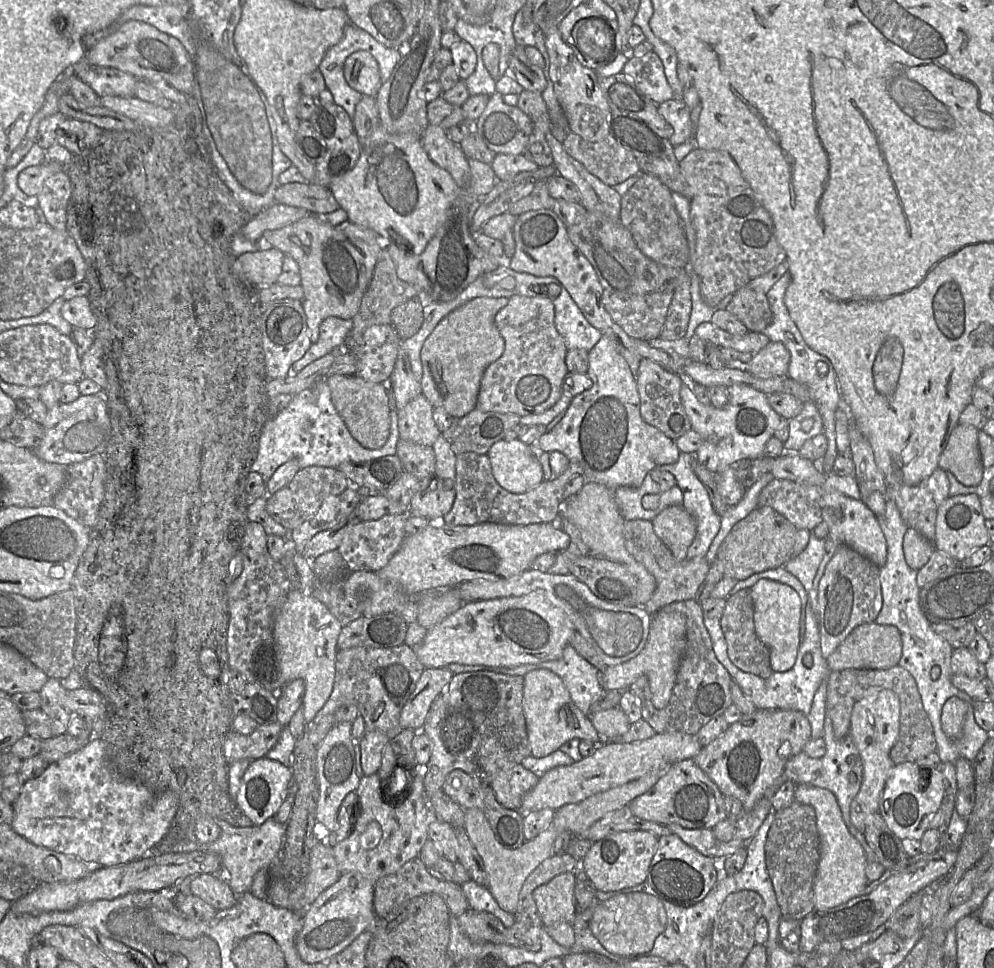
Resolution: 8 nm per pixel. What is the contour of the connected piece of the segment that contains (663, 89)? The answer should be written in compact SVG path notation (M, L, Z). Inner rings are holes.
M652 50L642 56L631 56L623 68L626 78L632 78L637 87L656 105L674 99L659 56Z

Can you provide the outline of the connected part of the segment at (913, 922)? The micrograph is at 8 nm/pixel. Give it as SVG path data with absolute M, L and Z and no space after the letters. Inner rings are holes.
M921 894L910 897L900 905L884 923L886 930L891 930L903 938L909 938L922 929L920 925Z

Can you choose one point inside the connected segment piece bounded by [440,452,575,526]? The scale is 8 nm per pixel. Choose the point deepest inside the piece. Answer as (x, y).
(479, 498)

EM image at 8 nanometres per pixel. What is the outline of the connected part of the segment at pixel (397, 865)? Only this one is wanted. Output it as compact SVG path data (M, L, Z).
M415 765L413 787L405 800L399 804L390 804L381 796L381 779L378 772L360 778L355 790L361 813L351 834L333 846L334 856L339 870L356 871L374 884L384 876L397 872L406 862L418 857L422 846L428 839L428 826L432 817L424 787L425 765Z

